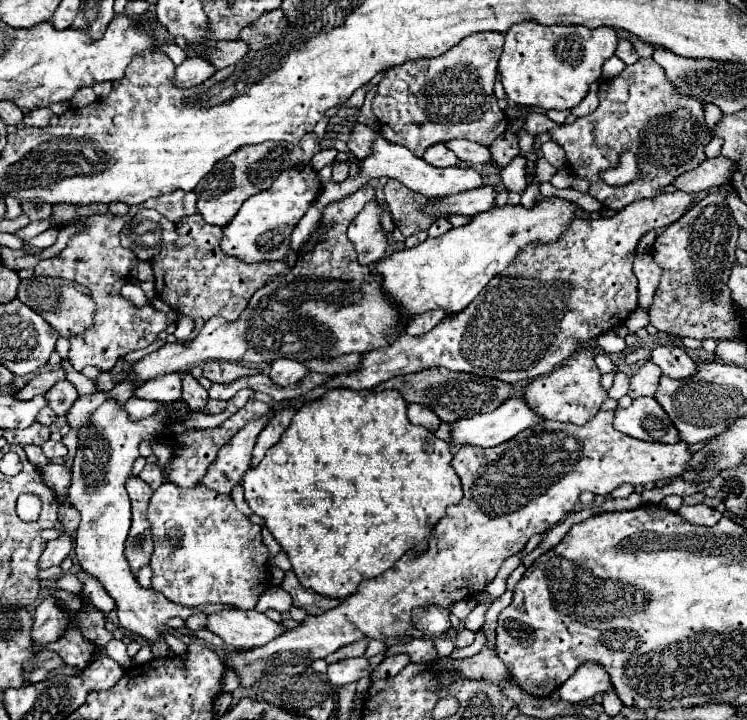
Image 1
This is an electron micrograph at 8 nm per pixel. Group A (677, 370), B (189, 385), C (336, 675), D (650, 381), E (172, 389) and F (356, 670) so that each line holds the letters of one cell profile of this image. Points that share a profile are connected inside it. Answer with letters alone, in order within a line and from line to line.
A
B
C F
D
E

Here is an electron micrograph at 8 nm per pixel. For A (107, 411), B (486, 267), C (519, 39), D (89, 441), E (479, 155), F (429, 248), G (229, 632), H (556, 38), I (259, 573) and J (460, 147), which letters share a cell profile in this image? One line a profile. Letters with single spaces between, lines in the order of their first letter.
A D
B F
C H
E J
G
I

